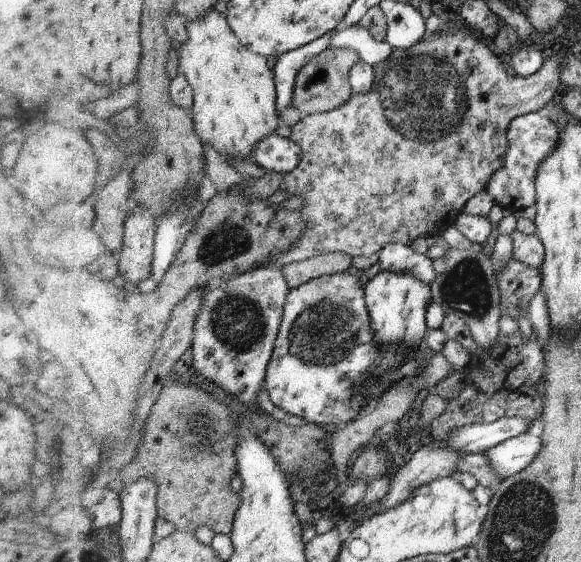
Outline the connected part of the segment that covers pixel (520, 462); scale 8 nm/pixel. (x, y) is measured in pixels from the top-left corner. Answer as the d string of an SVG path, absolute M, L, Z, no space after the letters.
M524 433L505 440L486 452L493 469L503 478L527 467L542 448L541 436Z

